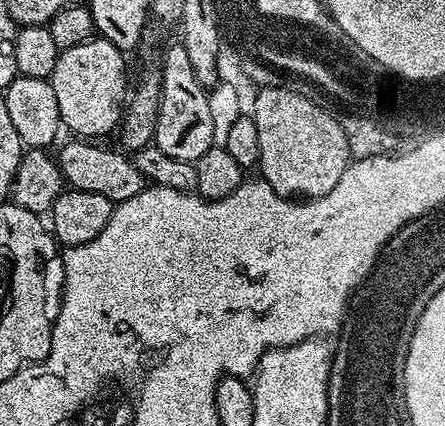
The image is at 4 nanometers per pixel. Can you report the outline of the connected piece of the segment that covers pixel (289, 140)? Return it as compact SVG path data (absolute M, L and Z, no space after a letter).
M293 86L262 87L253 100L251 115L255 130L259 130L259 169L265 183L286 198L316 198L327 194L343 178L343 170L350 167L349 134L346 125L324 112L313 100L308 100Z

